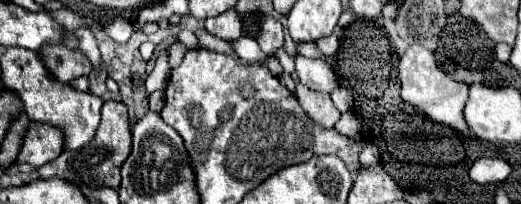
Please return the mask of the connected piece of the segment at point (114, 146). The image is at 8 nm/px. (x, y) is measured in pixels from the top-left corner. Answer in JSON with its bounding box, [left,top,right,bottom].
[39,100,131,188]

